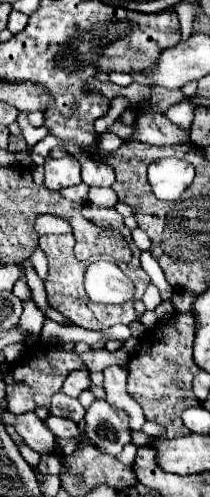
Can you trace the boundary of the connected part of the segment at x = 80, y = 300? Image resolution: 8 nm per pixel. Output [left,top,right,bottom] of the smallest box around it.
[39,235,137,331]

